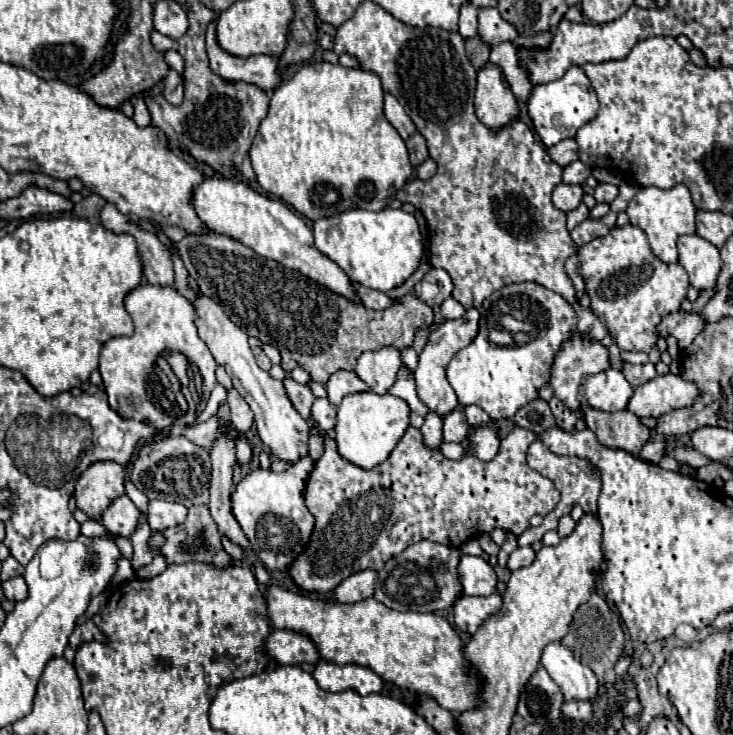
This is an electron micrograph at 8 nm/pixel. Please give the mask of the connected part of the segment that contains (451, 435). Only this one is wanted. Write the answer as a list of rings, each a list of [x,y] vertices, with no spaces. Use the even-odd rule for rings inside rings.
[[[455,408],[445,416],[443,422],[443,440],[445,442],[463,442],[463,438],[469,434],[469,424],[463,414],[463,408]]]

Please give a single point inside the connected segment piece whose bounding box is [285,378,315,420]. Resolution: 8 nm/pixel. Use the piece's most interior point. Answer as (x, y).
(300, 395)

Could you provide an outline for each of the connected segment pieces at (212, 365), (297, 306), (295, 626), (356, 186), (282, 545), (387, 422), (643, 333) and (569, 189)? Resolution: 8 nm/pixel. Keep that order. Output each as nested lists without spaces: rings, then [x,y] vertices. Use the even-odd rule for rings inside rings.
[[[143,282],[139,288],[127,294],[125,308],[135,322],[135,334],[127,338],[111,338],[109,342],[103,344],[99,358],[99,372],[103,376],[111,408],[117,410],[123,418],[151,422],[151,426],[155,428],[193,422],[205,410],[209,394],[217,384],[215,380],[217,362],[207,350],[207,344],[197,334],[195,326],[197,314],[193,304],[187,298],[183,298],[175,288],[151,286]],[[167,350],[179,350],[181,354],[187,354],[189,364],[195,364],[193,398],[163,396],[161,380],[157,382],[157,372],[153,370],[153,364],[157,360],[153,358],[153,354],[167,354]],[[153,374],[155,374],[155,384],[153,384]]]
[[[187,234],[177,244],[177,250],[203,296],[221,304],[227,316],[229,306],[241,306],[245,312],[239,310],[239,314],[247,314],[247,320],[257,326],[259,338],[279,348],[285,372],[301,366],[309,372],[311,380],[321,384],[327,384],[329,376],[337,370],[355,370],[357,358],[363,352],[385,346],[397,350],[411,348],[415,332],[433,324],[431,306],[419,302],[415,294],[401,296],[399,304],[391,306],[391,310],[375,312],[221,234]]]
[[[267,586],[265,594],[267,602],[267,618],[271,628],[277,630],[293,630],[299,634],[309,636],[321,660],[333,662],[333,664],[359,664],[369,666],[375,670],[385,682],[397,684],[399,688],[413,690],[417,694],[431,696],[439,702],[445,710],[451,714],[459,714],[463,710],[471,710],[479,704],[479,688],[481,682],[475,678],[475,674],[465,672],[467,660],[463,658],[463,644],[453,626],[439,614],[433,612],[397,612],[393,608],[387,608],[385,604],[377,602],[375,598],[367,598],[353,604],[339,604],[327,598],[307,598],[303,594],[293,594],[291,590],[285,590],[281,586]]]
[[[329,62],[305,64],[293,78],[275,88],[269,102],[269,114],[263,118],[253,138],[249,156],[259,186],[309,220],[353,208],[379,212],[413,174],[405,140],[383,114],[383,88],[379,76]]]
[[[307,456],[281,474],[259,468],[249,472],[233,490],[233,514],[249,538],[251,548],[269,570],[287,572],[309,544],[315,528],[315,516],[305,506],[303,490],[313,464],[315,462]]]
[[[359,392],[359,394],[349,394],[343,398],[339,404],[337,412],[337,448],[343,458],[353,462],[355,466],[361,468],[375,468],[377,464],[385,462],[397,442],[403,438],[407,426],[409,426],[409,414],[411,408],[407,402],[403,402],[397,396],[391,394],[375,394],[375,392]]]
[[[625,224],[611,228],[607,236],[595,238],[577,248],[579,276],[585,278],[585,290],[591,298],[593,314],[605,324],[621,350],[651,352],[657,344],[657,326],[661,320],[677,312],[687,298],[689,276],[681,264],[661,262],[647,242],[639,226]]]
[[[559,184],[555,190],[553,190],[553,204],[563,210],[563,212],[571,212],[579,206],[583,198],[583,188],[581,186],[571,186],[571,184]]]

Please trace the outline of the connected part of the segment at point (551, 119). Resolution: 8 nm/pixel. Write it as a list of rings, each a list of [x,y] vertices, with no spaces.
[[[579,66],[569,68],[567,74],[559,80],[553,80],[547,84],[537,84],[531,92],[527,106],[529,106],[529,116],[533,120],[533,128],[547,148],[555,146],[557,142],[561,142],[565,138],[575,138],[577,130],[583,124],[591,122],[599,110],[595,88],[591,86],[589,78],[585,76],[585,72]]]

